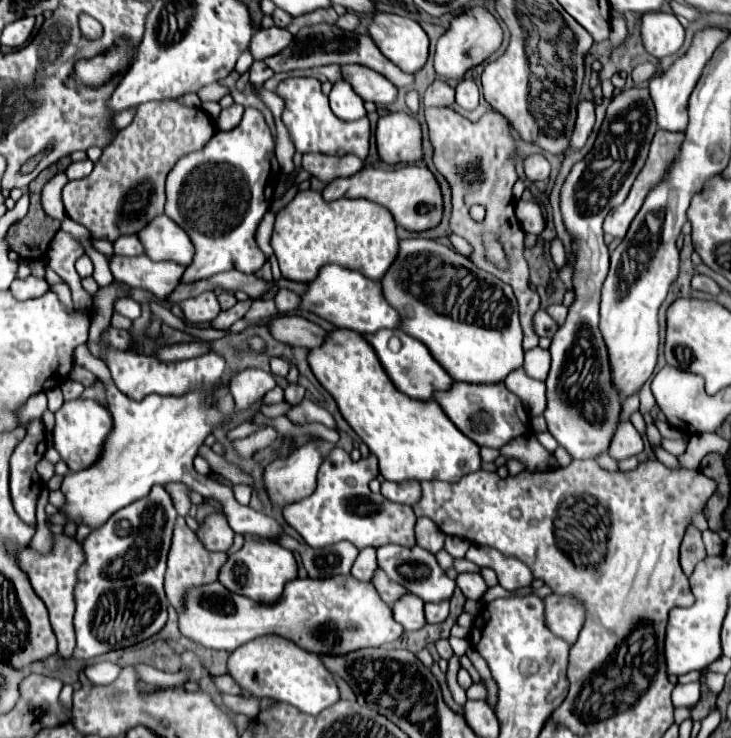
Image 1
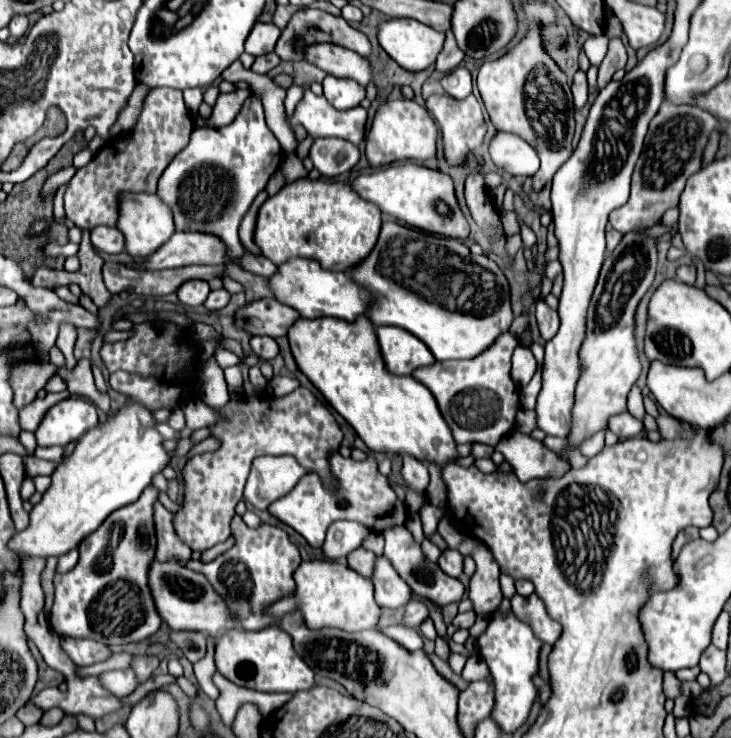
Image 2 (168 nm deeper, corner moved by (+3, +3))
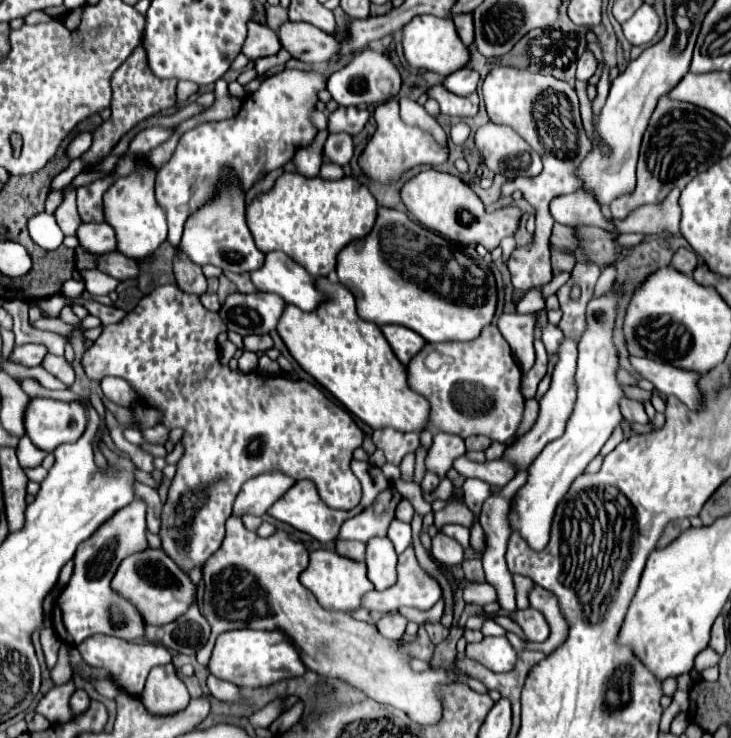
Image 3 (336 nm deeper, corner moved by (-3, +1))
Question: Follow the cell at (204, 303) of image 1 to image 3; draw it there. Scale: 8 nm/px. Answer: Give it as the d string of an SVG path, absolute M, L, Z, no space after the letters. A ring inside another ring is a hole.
M178 252L176 260L174 260L174 274L176 274L176 282L180 286L180 290L194 294L194 296L202 296L208 290L208 282L202 274L202 268L188 262L188 258L184 258L184 254Z

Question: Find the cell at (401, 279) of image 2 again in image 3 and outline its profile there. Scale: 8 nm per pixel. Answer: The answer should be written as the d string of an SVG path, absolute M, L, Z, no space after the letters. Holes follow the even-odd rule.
M380 208L376 226L364 242L352 242L344 254L338 258L336 278L344 284L356 298L358 314L364 320L372 320L378 326L400 324L418 332L426 342L472 342L482 330L494 322L498 290L496 280L490 270L490 258L478 256L474 246L454 244L444 240L420 224L412 222L404 212Z

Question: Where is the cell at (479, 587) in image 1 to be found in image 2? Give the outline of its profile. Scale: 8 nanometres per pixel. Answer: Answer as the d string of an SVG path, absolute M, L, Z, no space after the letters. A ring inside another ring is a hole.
M444 550L438 558L438 566L448 574L458 578L462 574L462 554L458 550Z

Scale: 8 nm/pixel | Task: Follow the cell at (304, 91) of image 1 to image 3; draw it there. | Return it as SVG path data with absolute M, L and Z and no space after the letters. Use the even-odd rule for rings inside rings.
M338 106L334 112L328 114L328 132L348 132L356 136L358 132L362 132L368 118L370 118L368 110Z

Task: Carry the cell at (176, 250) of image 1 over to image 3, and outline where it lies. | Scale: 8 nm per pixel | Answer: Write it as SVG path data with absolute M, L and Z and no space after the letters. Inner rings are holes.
M144 170L146 174L132 174L132 178L118 178L110 188L108 194L104 194L104 210L108 214L108 224L116 230L116 238L118 238L118 250L128 256L128 258L144 258L148 254L152 254L164 240L166 240L166 232L168 232L168 224L166 224L166 212L164 208L156 202L154 198L154 176L148 174L148 170Z

